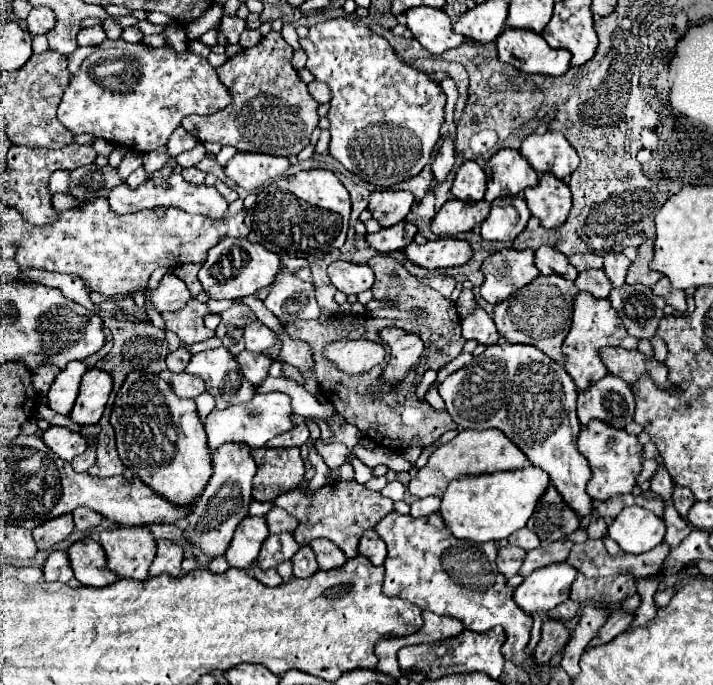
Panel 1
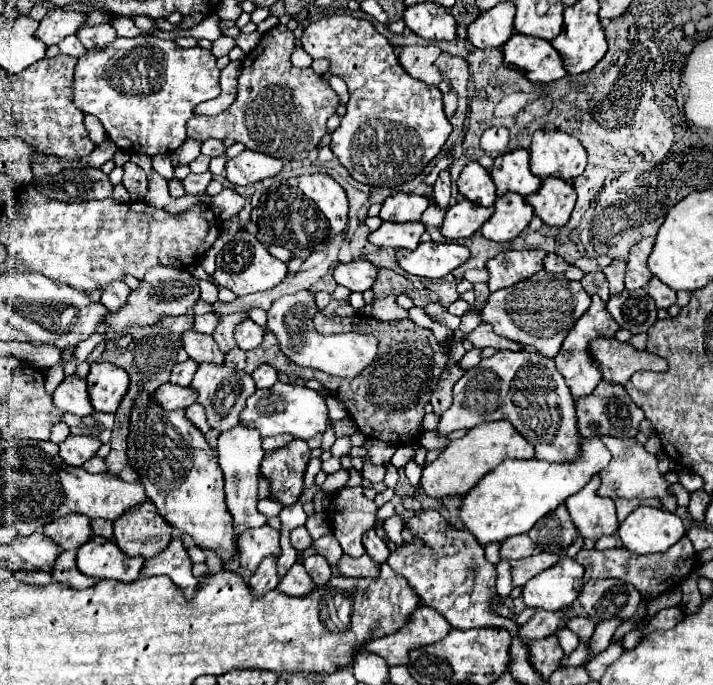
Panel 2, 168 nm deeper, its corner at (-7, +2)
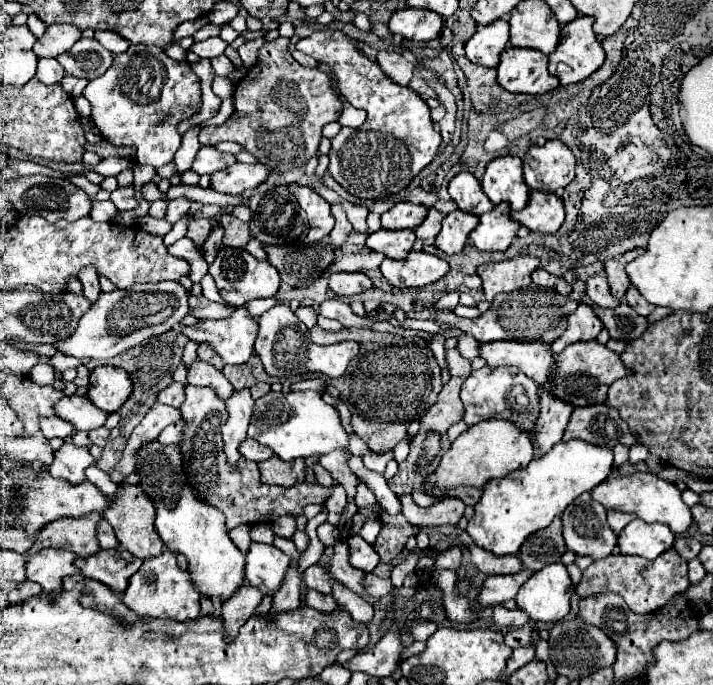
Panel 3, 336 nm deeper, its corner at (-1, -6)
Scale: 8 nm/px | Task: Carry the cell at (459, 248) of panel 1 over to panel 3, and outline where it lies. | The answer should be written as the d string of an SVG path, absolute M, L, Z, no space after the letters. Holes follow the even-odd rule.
M411 251L407 259L385 259L381 263L381 273L393 287L423 287L441 279L447 271L447 261L425 251Z

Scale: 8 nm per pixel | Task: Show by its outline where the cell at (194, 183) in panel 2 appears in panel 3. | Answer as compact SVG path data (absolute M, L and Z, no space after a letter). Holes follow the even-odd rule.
M173 199L173 201L169 201L169 207L167 207L167 215L165 215L165 219L173 225L173 223L177 223L183 215L187 215L187 211L189 211L189 205L191 205L191 201L189 199Z

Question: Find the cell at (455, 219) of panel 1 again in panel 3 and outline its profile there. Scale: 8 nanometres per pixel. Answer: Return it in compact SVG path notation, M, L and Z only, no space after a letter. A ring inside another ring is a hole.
M453 211L443 219L443 229L435 237L435 247L441 249L447 255L455 255L463 249L469 233L477 227L479 217L465 213L465 211Z

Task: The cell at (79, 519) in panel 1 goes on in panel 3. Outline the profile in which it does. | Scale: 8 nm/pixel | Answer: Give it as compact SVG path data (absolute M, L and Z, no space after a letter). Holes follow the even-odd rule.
M105 519L99 523L97 539L99 539L101 549L115 549L115 547L119 547L119 541L117 541L117 537L115 537L115 533L113 533L113 527L111 527Z

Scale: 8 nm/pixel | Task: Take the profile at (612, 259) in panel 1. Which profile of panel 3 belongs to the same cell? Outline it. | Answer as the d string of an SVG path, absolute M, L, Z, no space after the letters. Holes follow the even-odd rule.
M605 275L589 277L589 279L585 281L585 293L587 293L587 297L589 297L595 305L599 305L599 307L613 309L613 307L619 307L619 305L621 305L621 301L611 295Z

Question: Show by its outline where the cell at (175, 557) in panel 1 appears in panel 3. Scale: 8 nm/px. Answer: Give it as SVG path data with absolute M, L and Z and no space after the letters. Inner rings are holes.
M163 551L159 557L147 559L143 567L129 579L129 587L123 593L123 603L141 617L151 619L173 619L173 621L193 621L199 617L199 599L193 583L189 583L189 573L177 567L175 553Z

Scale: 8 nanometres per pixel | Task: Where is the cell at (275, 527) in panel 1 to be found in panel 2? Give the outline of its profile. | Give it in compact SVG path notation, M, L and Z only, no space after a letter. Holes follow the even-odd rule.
M305 525L295 527L295 529L291 531L291 545L293 545L297 551L303 551L303 549L307 549L307 547L311 545L311 535L307 535Z

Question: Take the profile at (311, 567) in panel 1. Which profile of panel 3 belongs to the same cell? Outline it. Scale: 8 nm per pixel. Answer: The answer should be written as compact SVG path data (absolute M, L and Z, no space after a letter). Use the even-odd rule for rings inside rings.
M313 565L305 571L305 583L309 589L321 591L321 593L331 593L331 577L321 565Z

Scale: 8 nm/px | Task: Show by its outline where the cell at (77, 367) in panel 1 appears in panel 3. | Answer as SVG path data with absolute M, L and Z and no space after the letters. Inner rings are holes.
M63 397L57 405L55 405L55 415L59 415L61 419L73 423L73 427L77 431L93 431L105 425L105 411L93 407L93 403L89 403L87 397Z

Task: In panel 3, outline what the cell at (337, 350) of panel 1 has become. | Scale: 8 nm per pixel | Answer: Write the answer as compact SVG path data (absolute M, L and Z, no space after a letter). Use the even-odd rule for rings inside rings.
M275 305L259 317L259 335L255 339L255 353L261 359L267 375L279 379L299 379L309 373L323 373L329 379L337 379L345 373L349 361L359 353L355 341L321 346L311 343L307 327L297 319L289 305Z

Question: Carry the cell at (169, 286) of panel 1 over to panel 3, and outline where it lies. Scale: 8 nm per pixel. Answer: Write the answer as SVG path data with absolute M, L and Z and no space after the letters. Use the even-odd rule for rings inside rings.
M173 281L137 283L131 289L101 293L97 303L91 305L91 309L81 317L75 335L71 335L69 339L61 339L61 343L55 343L53 347L63 355L71 355L79 359L115 357L139 345L143 339L161 335L171 327L175 327L189 311L187 297L189 295L183 289L183 285Z

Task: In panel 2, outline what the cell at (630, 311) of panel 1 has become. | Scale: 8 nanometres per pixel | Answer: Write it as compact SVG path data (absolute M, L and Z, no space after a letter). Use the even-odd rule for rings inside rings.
M625 289L619 295L611 295L607 301L607 311L623 329L629 329L631 333L645 333L657 319L655 301L645 289Z

